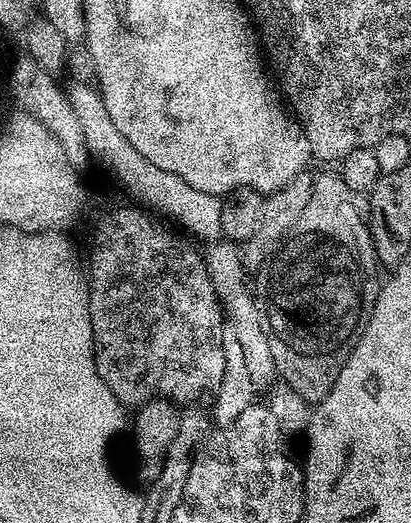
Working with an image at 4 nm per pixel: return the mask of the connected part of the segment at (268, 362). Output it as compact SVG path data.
M212 242L207 248L203 253L204 265L208 268L216 297L220 299L220 306L224 310L227 323L238 334L242 355L246 357L246 370L250 373L250 382L261 390L270 378L277 378L276 367L274 358L270 355L270 342L266 342L266 330L262 330L262 322L258 318L256 297L249 281L248 284L244 281L246 269L241 249L232 242Z

